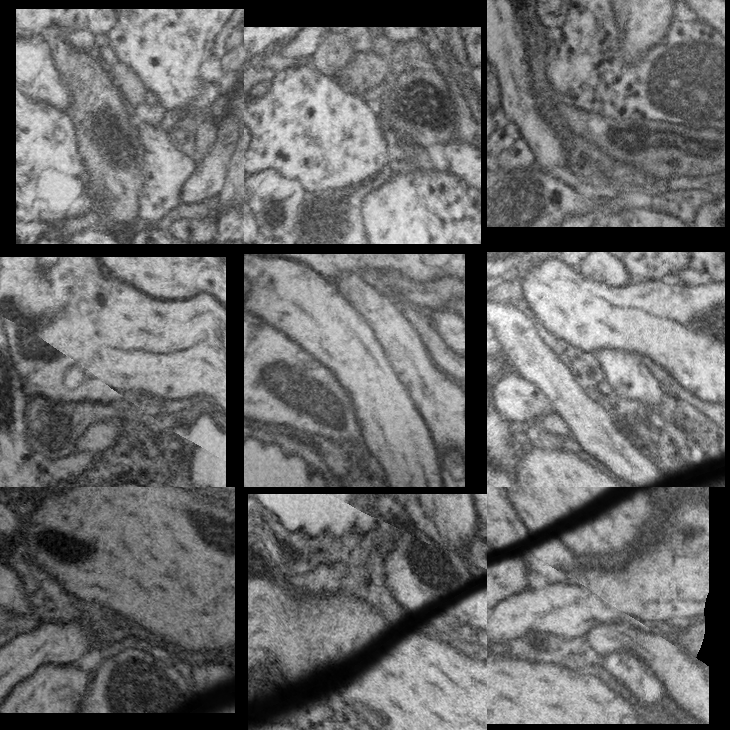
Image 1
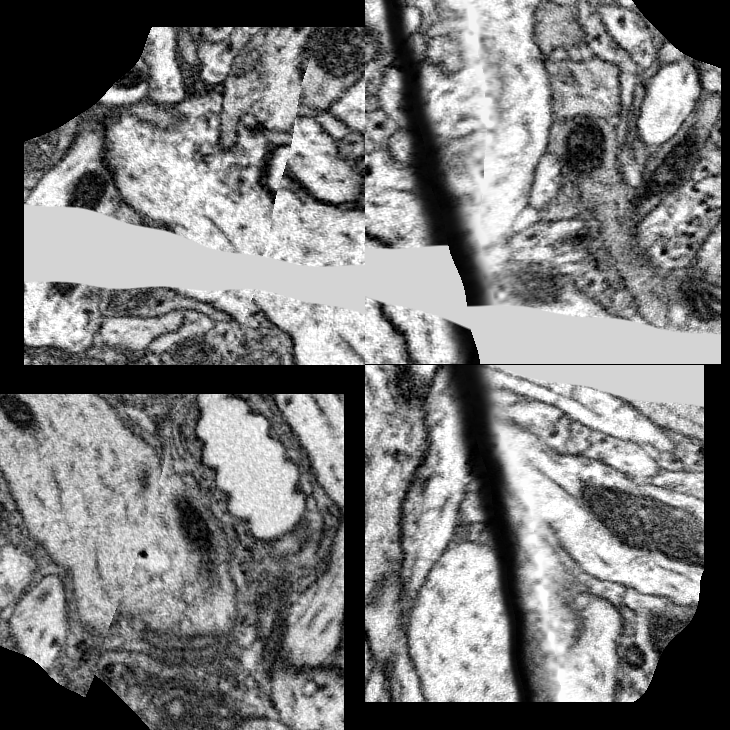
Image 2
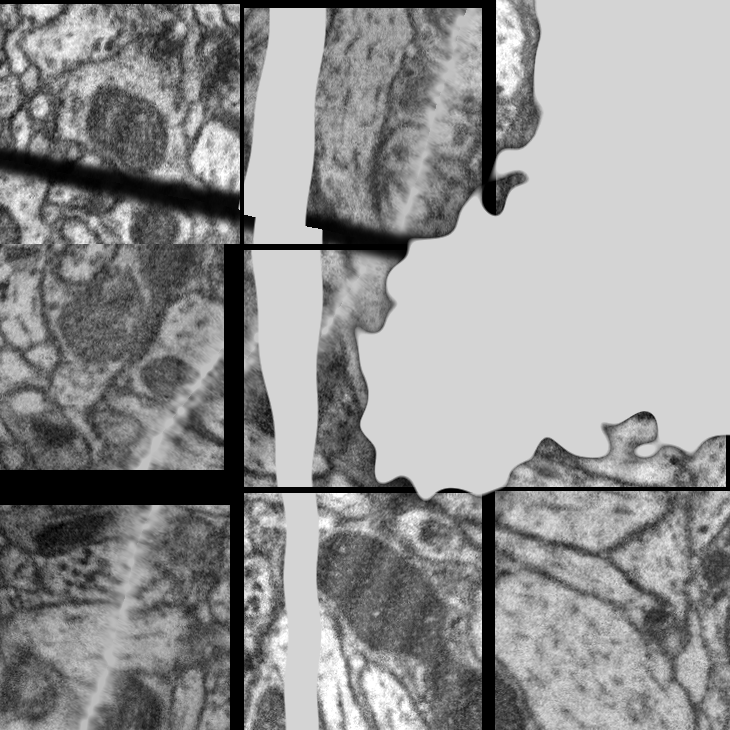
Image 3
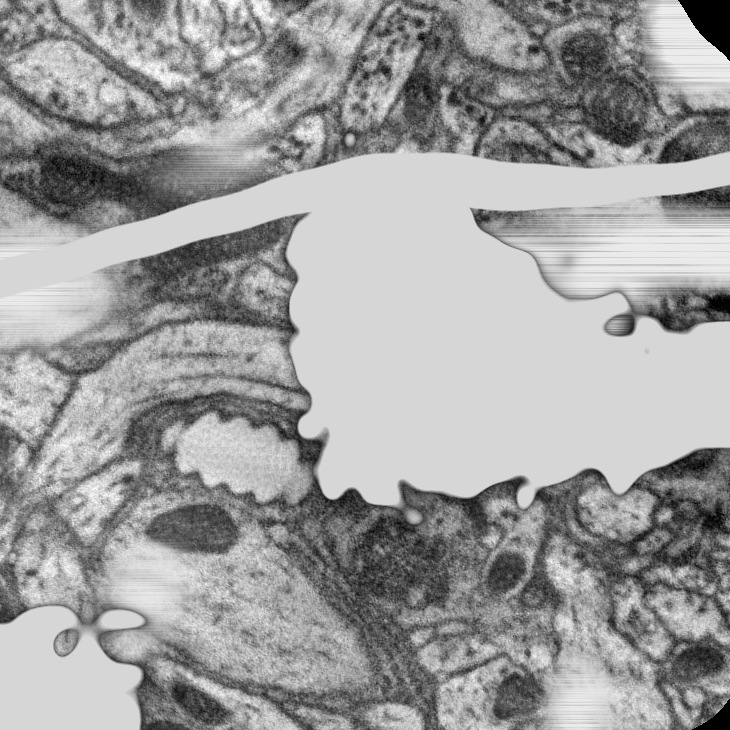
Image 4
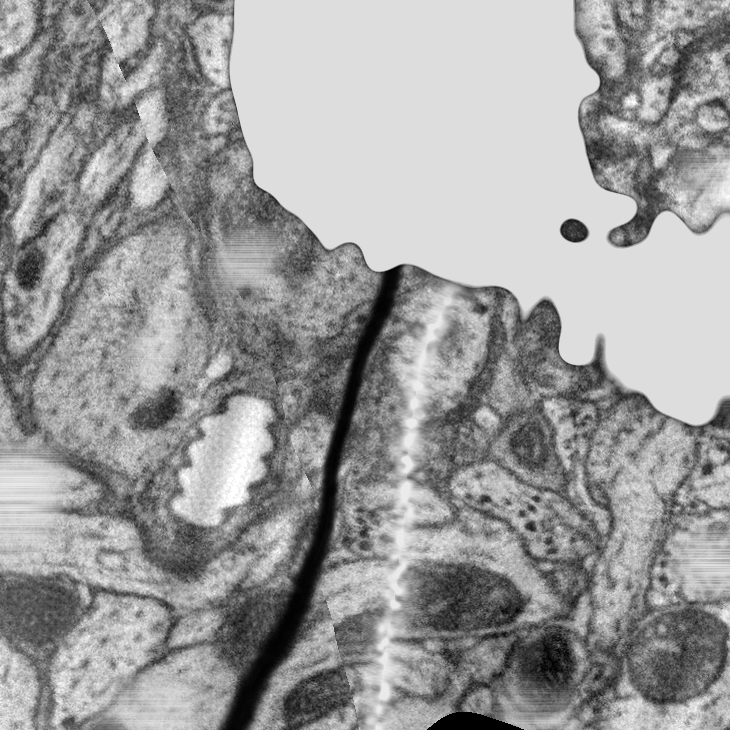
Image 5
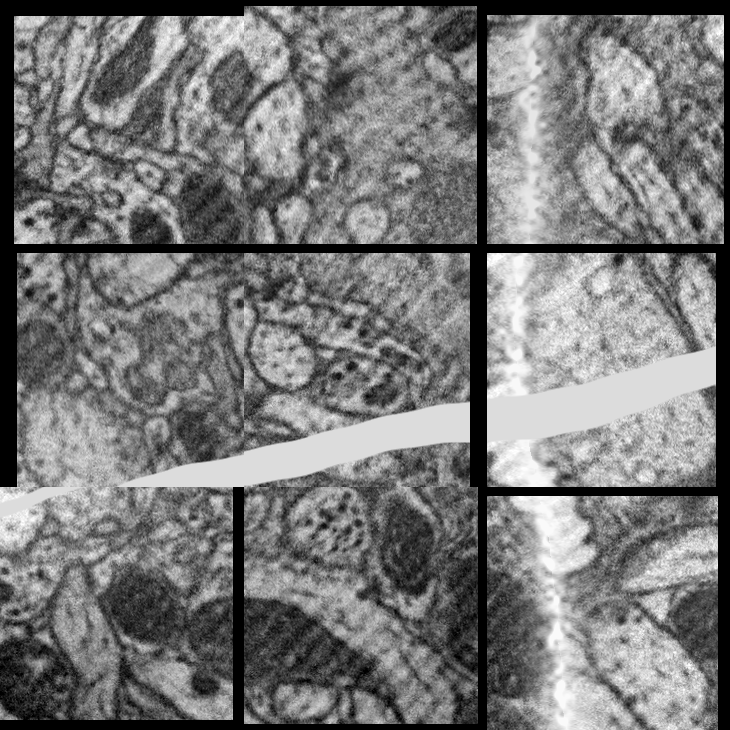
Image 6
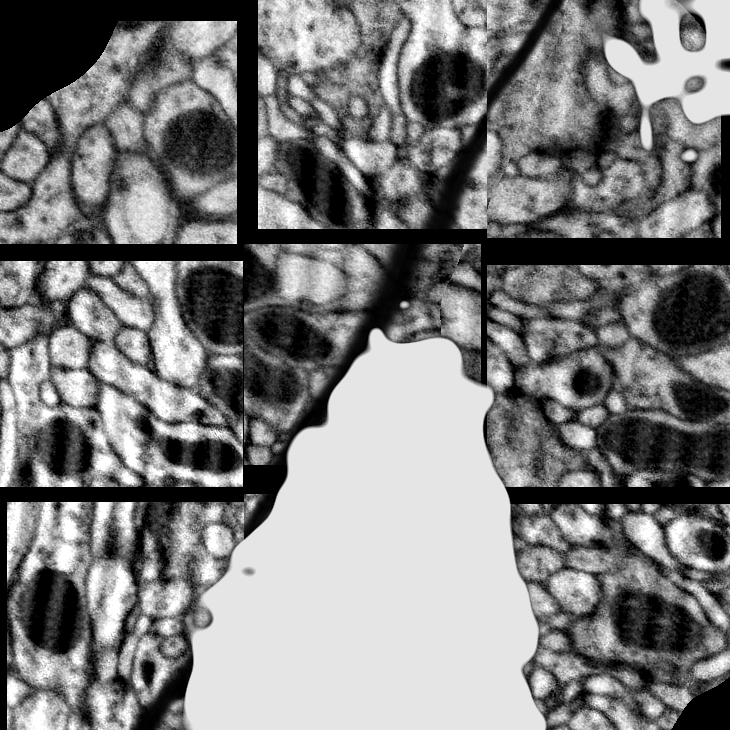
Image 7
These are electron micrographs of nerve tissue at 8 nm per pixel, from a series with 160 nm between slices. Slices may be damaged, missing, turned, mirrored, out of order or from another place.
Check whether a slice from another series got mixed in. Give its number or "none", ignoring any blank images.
7

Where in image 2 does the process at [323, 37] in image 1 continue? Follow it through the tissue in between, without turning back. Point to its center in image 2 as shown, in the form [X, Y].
[556, 29]

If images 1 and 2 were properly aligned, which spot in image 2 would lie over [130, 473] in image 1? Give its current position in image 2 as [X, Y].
[158, 351]

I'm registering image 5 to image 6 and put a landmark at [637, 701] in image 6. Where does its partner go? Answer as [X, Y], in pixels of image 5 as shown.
[112, 697]

